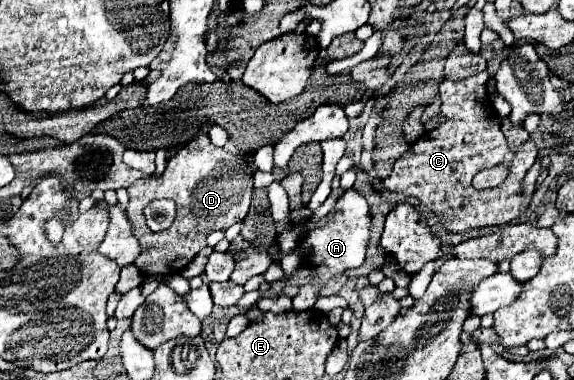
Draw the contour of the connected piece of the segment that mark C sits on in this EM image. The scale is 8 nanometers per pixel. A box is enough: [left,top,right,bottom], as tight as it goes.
[382,70,538,233]

